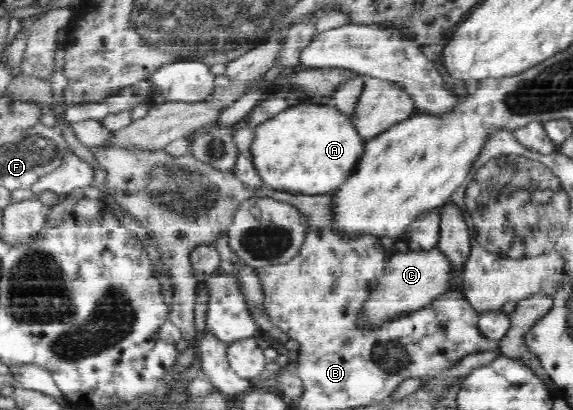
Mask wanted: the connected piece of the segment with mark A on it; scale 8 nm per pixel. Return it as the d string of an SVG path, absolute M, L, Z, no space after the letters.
M302 102L289 106L260 124L254 123L252 127L255 128L255 138L248 152L258 175L267 187L289 194L330 194L353 173L365 144L358 138L354 126L348 122L347 115L334 104Z

